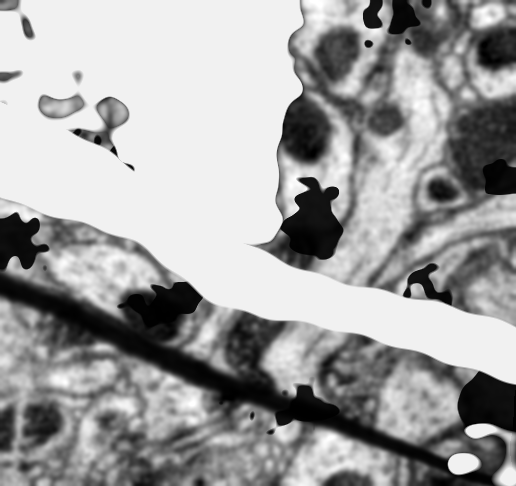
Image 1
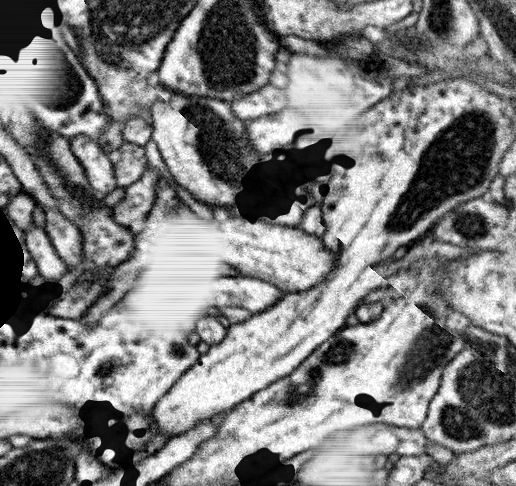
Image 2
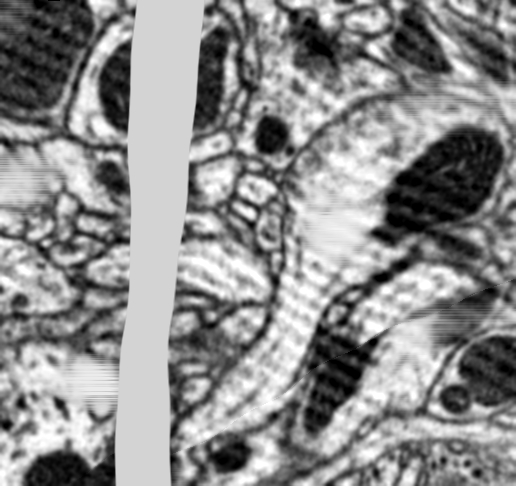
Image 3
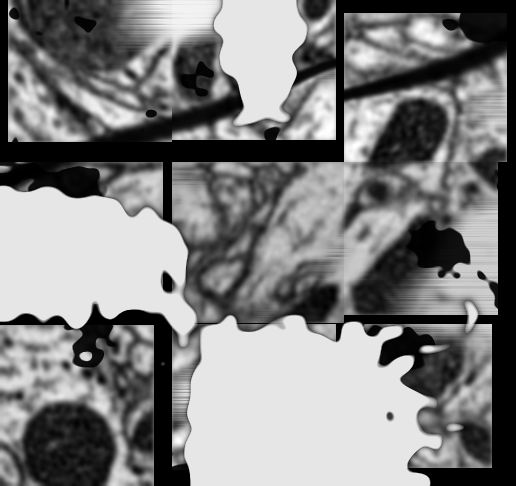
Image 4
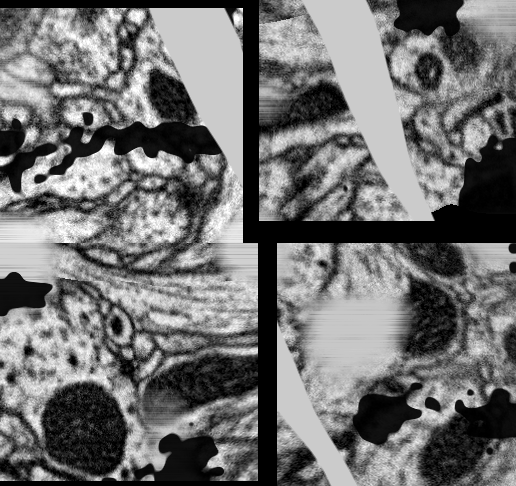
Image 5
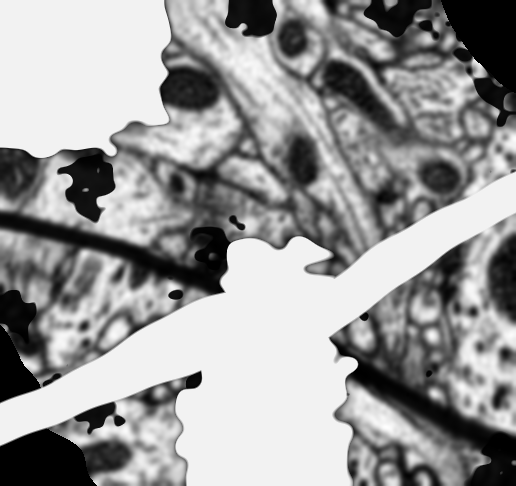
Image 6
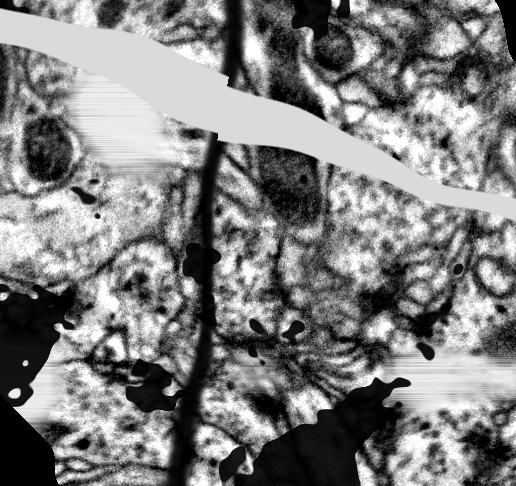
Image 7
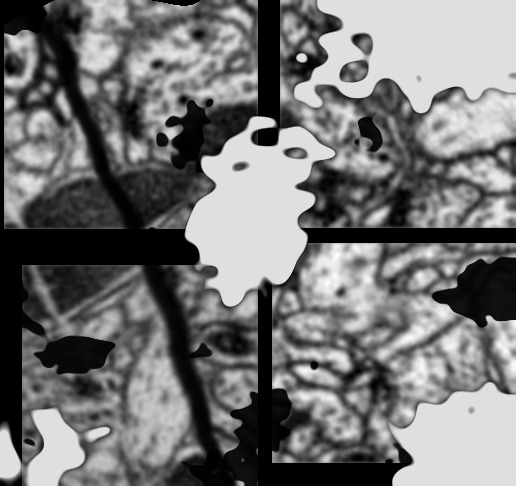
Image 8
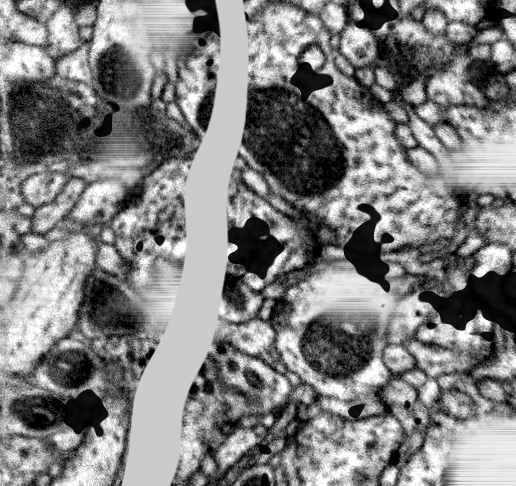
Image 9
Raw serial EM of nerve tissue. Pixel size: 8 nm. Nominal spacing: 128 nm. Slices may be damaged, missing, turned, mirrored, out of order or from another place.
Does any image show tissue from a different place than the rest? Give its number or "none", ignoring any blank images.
1

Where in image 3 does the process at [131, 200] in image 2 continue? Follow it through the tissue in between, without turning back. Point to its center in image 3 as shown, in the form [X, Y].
[67, 209]

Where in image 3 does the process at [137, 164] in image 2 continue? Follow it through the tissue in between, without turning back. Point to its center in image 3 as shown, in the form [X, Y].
[41, 224]

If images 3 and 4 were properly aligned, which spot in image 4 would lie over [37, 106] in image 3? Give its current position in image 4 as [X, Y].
[104, 74]

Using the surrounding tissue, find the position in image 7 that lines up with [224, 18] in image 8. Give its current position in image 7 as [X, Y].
[465, 220]

